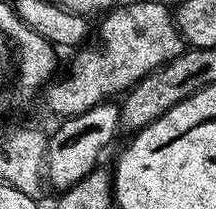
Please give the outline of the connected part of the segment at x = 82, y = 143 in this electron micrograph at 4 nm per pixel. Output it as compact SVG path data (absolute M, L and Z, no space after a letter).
M112 100L101 102L78 116L63 119L59 124L61 126L51 131L48 140L46 182L49 187L57 186L57 191L63 192L101 165L104 149L115 140L116 130L121 129L120 108Z

